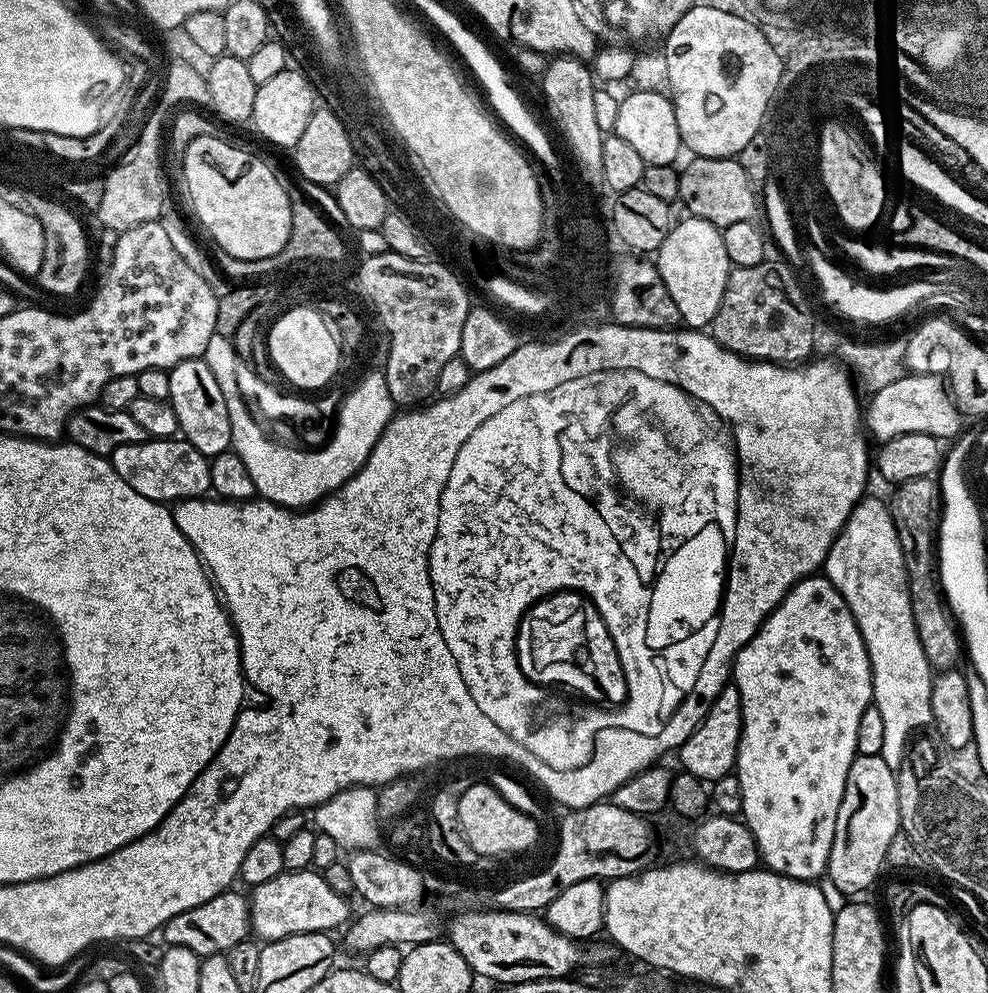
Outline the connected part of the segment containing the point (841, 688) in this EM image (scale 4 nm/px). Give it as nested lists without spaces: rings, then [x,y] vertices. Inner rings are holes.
[[[813,574],[798,581],[782,598],[782,602],[765,618],[760,629],[742,646],[732,664],[731,679],[742,698],[742,734],[736,755],[734,774],[742,786],[742,819],[754,834],[756,845],[760,851],[763,867],[780,876],[789,876],[795,880],[809,882],[819,881],[827,873],[830,846],[834,846],[834,826],[838,822],[838,806],[842,806],[842,794],[846,790],[846,774],[850,770],[856,751],[858,738],[858,722],[862,714],[872,704],[872,667],[868,661],[868,651],[864,645],[862,634],[854,622],[854,614],[850,614],[850,606],[846,606],[846,598],[838,594],[838,590],[823,574]]]

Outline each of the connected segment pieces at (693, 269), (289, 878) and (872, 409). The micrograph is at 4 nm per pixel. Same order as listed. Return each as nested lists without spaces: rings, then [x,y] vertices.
[[[688,214],[685,217],[673,223],[670,234],[666,234],[662,246],[654,253],[654,263],[662,274],[662,282],[666,282],[666,290],[670,290],[670,298],[674,298],[674,306],[678,306],[681,321],[689,329],[704,330],[711,325],[714,314],[718,314],[734,265],[726,254],[721,229],[697,216]]]
[[[286,870],[278,874],[278,878],[270,878],[270,882],[262,882],[251,889],[248,901],[250,928],[264,942],[281,940],[299,932],[331,933],[332,928],[338,927],[339,924],[344,926],[349,923],[348,903],[345,897],[334,894],[334,890],[326,886],[323,875],[319,871]]]
[[[907,374],[871,393],[870,400],[866,404],[866,432],[873,441],[893,440],[902,434],[930,434],[935,440],[948,442],[962,432],[962,413],[942,376]]]

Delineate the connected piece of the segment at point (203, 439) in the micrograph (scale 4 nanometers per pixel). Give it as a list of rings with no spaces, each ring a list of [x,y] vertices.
[[[199,357],[186,359],[169,369],[168,377],[170,378],[168,403],[175,412],[181,435],[191,442],[199,453],[209,458],[229,451],[232,444],[229,410],[209,364]]]

